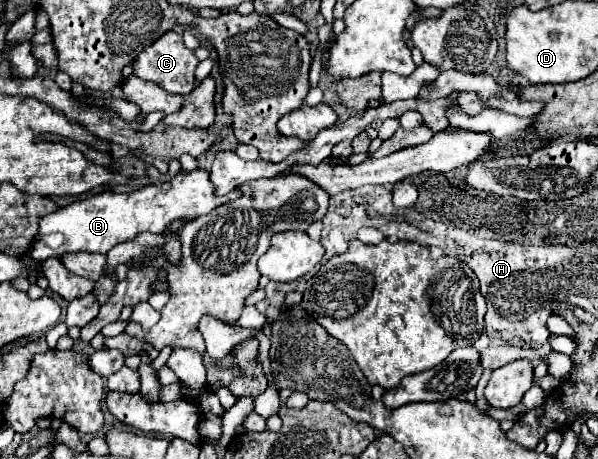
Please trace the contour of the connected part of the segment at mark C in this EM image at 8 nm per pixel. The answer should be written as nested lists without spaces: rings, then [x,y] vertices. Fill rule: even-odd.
[[[170,32],[170,34],[164,34],[162,38],[158,38],[158,42],[154,42],[154,46],[148,46],[146,50],[142,50],[142,54],[134,62],[134,76],[158,84],[168,94],[186,96],[194,90],[196,66],[198,66],[198,58],[194,56],[194,50],[188,50],[184,46],[184,40],[180,34]]]

